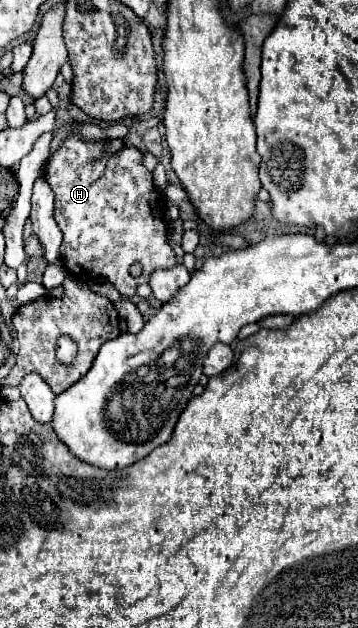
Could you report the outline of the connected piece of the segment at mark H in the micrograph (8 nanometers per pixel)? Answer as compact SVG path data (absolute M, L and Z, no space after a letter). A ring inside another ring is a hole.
M71 133L49 157L45 169L45 179L55 191L54 219L63 234L60 252L67 271L83 283L105 279L127 299L135 295L139 285L139 279L129 275L131 263L143 265L143 283L149 281L153 269L177 265L167 241L163 197L141 159L143 155L135 147L123 147L115 155L107 155L105 141L87 141ZM93 169L101 169L103 175L93 177Z

